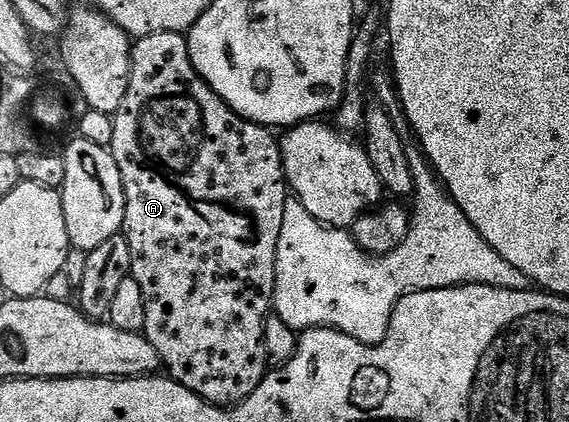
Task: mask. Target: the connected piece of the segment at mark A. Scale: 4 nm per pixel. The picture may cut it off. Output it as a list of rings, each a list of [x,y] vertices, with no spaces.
[[[177,30],[150,34],[132,45],[131,79],[125,92],[125,100],[121,100],[113,117],[113,140],[109,149],[121,172],[125,192],[125,216],[121,233],[127,239],[131,253],[130,277],[135,278],[137,284],[141,284],[143,293],[145,324],[142,333],[146,334],[149,344],[157,348],[160,363],[165,370],[167,366],[166,373],[185,388],[189,388],[189,392],[201,396],[214,406],[237,406],[261,384],[269,369],[263,322],[273,310],[277,240],[281,236],[285,204],[289,201],[289,187],[283,171],[283,157],[279,151],[280,139],[274,138],[271,135],[274,133],[268,127],[245,121],[220,100],[217,92],[213,92],[213,88],[209,88],[207,81],[193,68],[187,39]]]

